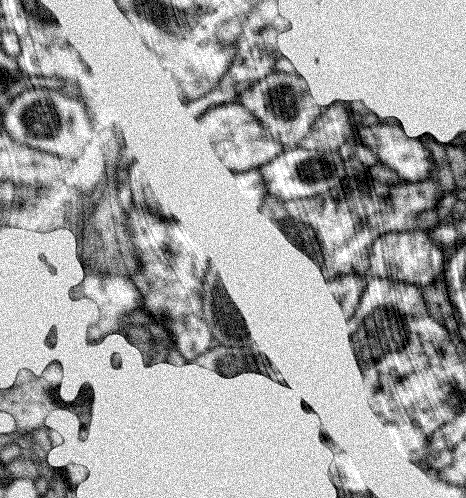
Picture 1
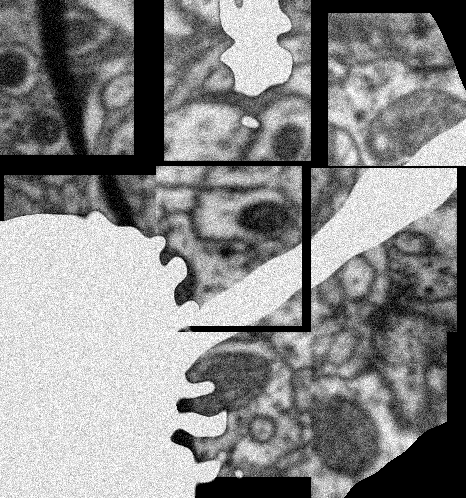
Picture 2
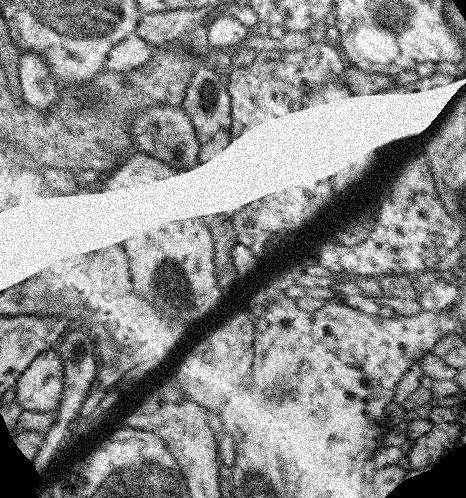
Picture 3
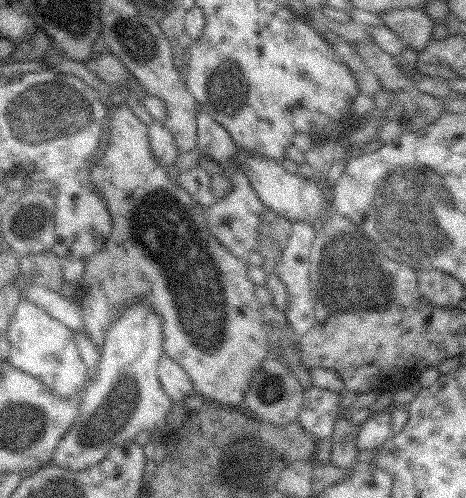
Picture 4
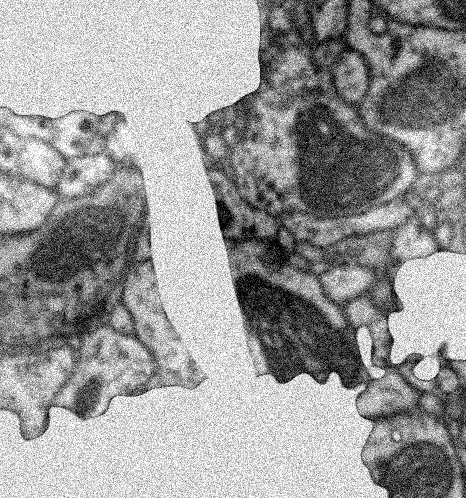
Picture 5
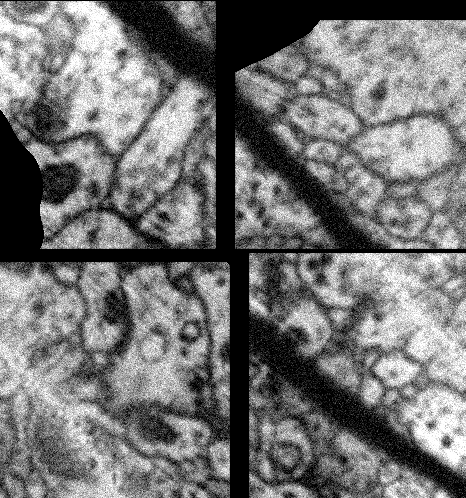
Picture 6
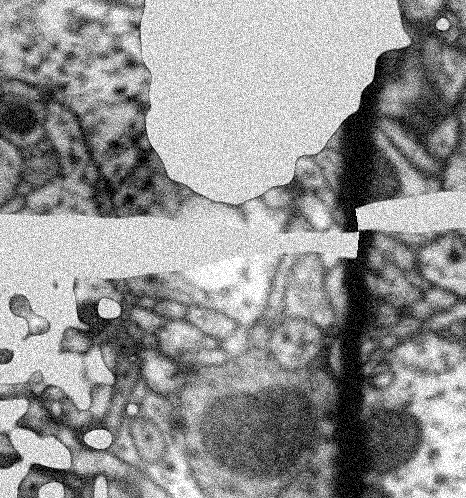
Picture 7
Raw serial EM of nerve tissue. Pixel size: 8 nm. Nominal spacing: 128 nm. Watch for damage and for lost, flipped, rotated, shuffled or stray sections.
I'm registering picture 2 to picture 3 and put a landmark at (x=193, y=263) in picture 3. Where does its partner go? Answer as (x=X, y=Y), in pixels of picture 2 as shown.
(x=150, y=185)

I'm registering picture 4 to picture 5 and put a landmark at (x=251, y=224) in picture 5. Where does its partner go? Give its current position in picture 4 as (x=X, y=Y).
(x=281, y=351)

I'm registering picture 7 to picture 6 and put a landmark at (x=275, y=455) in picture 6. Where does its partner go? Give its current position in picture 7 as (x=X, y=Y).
(x=143, y=447)

